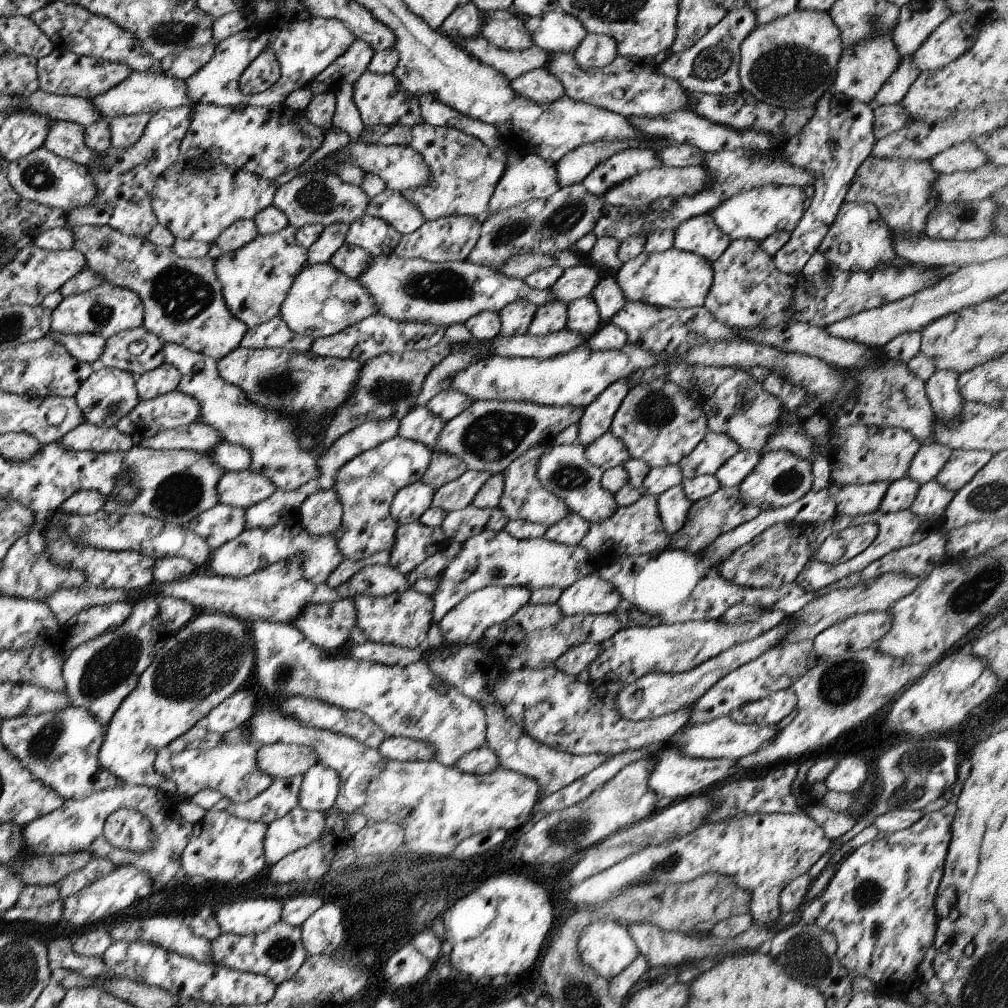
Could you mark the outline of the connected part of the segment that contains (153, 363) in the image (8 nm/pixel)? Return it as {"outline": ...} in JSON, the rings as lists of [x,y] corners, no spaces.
{"outline":[[[143,325],[131,330],[122,330],[105,339],[103,352],[97,358],[96,366],[100,365],[108,369],[124,370],[136,380],[143,372],[149,372],[163,363],[161,348],[163,348],[163,342],[155,334],[147,332]]]}

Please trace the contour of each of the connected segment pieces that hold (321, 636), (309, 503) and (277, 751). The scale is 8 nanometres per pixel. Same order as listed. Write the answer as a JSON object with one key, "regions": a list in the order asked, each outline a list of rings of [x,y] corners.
{"regions":[[[[349,599],[308,606],[292,624],[313,646],[340,652],[350,642],[349,630],[355,627],[355,606]]],[[[333,487],[319,489],[303,500],[296,517],[301,528],[311,536],[329,536],[337,531],[341,522],[342,508]]],[[[281,742],[259,745],[255,754],[255,766],[272,779],[302,775],[316,761],[311,747]]]]}

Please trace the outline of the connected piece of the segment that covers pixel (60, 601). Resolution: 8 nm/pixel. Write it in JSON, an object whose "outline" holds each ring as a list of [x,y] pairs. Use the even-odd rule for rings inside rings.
{"outline":[[[87,583],[77,588],[63,588],[53,594],[49,594],[43,603],[49,606],[55,614],[59,628],[67,623],[67,620],[81,610],[87,610],[91,606],[103,606],[111,602],[125,602],[127,594],[121,589],[105,589],[88,585]]]}

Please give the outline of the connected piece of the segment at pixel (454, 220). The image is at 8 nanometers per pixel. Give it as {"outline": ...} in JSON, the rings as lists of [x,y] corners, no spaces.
{"outline":[[[448,216],[435,220],[423,221],[417,230],[400,235],[399,242],[392,251],[402,259],[421,258],[433,263],[455,262],[466,260],[467,253],[479,238],[480,220],[468,216]]]}

